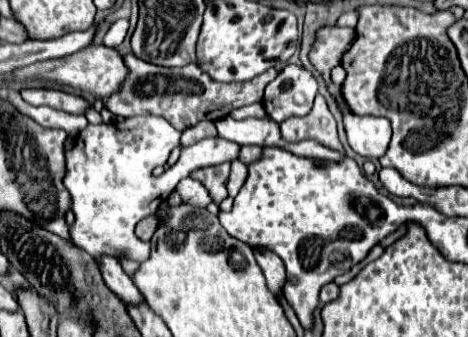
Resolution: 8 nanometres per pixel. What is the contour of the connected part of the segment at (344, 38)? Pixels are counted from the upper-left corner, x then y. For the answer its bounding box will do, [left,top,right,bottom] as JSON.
[310,27,356,99]

